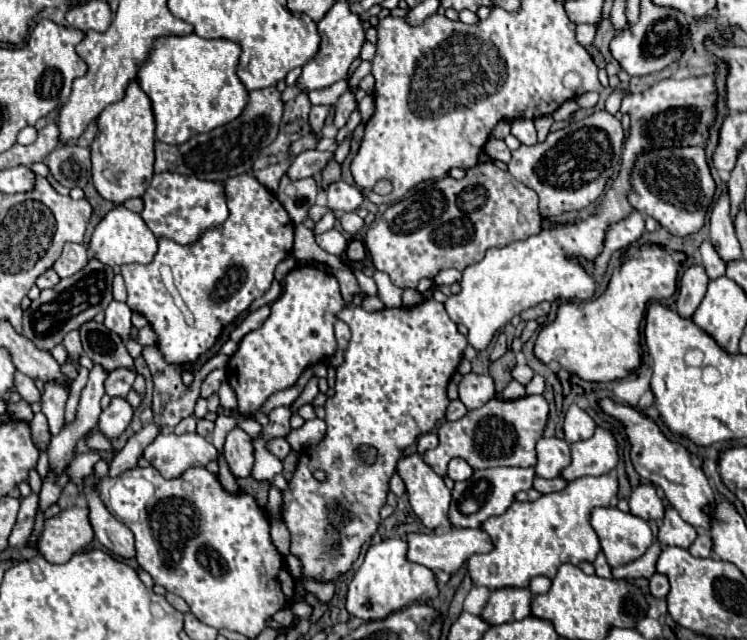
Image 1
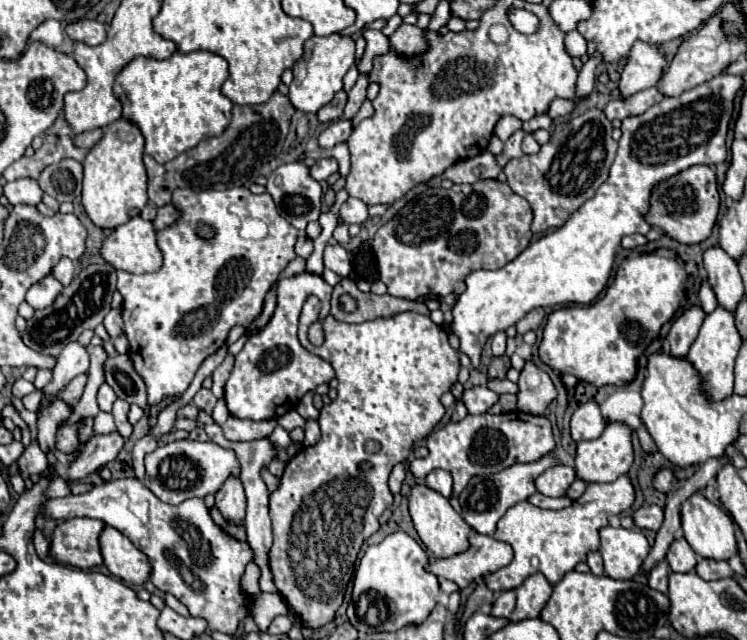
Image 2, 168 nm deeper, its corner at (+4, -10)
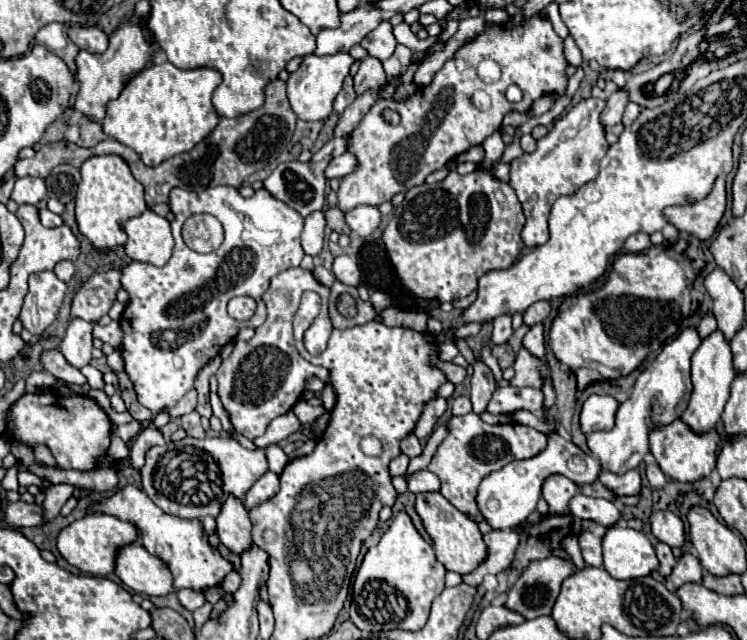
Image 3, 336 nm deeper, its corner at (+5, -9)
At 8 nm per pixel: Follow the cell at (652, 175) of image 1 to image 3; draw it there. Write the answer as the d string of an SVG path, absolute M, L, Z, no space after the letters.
M720 176L716 178L710 194L704 200L684 206L668 206L664 210L664 218L680 232L688 232L700 240L708 240L712 238L724 214L724 208L726 208L726 186L724 176Z

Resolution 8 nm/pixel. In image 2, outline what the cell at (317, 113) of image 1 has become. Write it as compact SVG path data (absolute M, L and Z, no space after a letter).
M341 89L333 101L329 105L325 105L321 111L317 111L317 117L319 121L335 121L335 119L341 119L343 117L343 109L345 109L345 103L347 103L347 93Z

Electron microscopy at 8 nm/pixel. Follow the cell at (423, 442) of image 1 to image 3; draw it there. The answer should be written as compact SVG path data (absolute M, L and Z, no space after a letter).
M410 434L408 438L404 438L404 442L402 442L402 452L404 452L408 458L420 456L422 446L420 446L420 442L418 442L418 438L416 438L414 434Z

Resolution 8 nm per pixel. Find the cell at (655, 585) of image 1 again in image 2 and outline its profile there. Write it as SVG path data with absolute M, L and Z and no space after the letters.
M663 559L661 563L657 563L657 567L651 569L649 585L661 593L667 593L667 577L669 577L669 563Z

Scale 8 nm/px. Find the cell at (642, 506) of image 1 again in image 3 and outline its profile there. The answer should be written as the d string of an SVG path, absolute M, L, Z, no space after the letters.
M670 510L652 512L650 526L652 526L652 534L660 542L666 542L672 548L684 544L684 524L678 514L674 514Z

